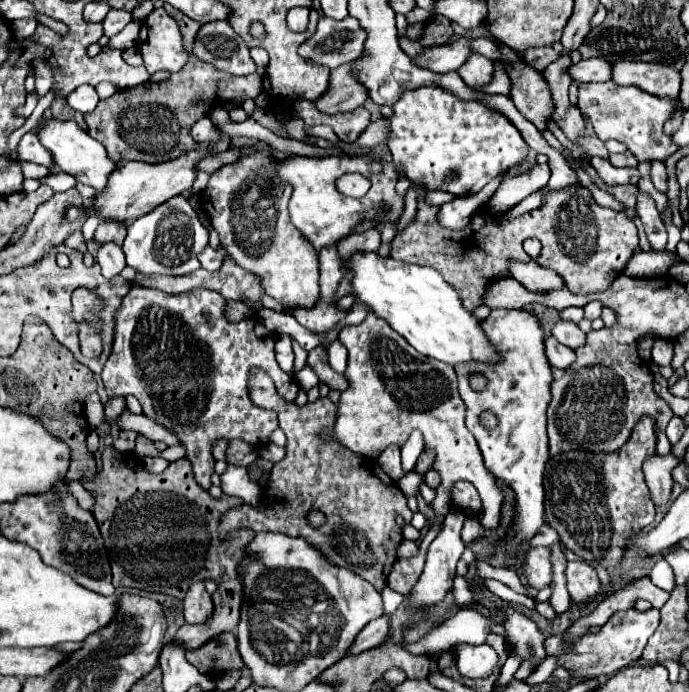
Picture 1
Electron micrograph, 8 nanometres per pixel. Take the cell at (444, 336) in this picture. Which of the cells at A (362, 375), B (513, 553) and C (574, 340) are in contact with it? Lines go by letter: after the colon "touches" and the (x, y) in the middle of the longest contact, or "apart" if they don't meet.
A: touches (408, 341)
B: touches (490, 344)
C: apart

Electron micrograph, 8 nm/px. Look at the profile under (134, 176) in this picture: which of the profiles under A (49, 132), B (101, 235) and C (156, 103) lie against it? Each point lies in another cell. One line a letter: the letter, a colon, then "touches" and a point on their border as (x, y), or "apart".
A: touches (107, 178)
B: touches (114, 222)
C: touches (158, 162)

